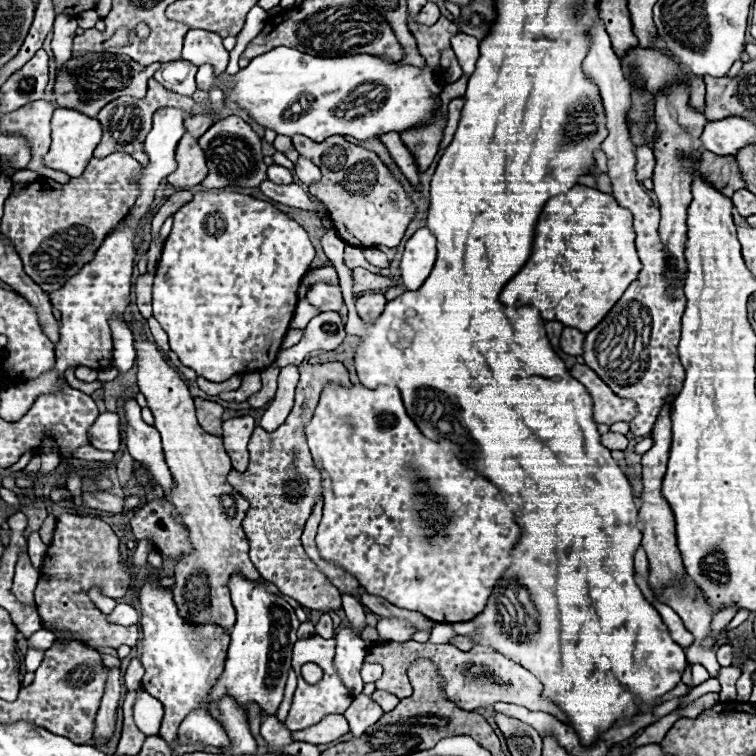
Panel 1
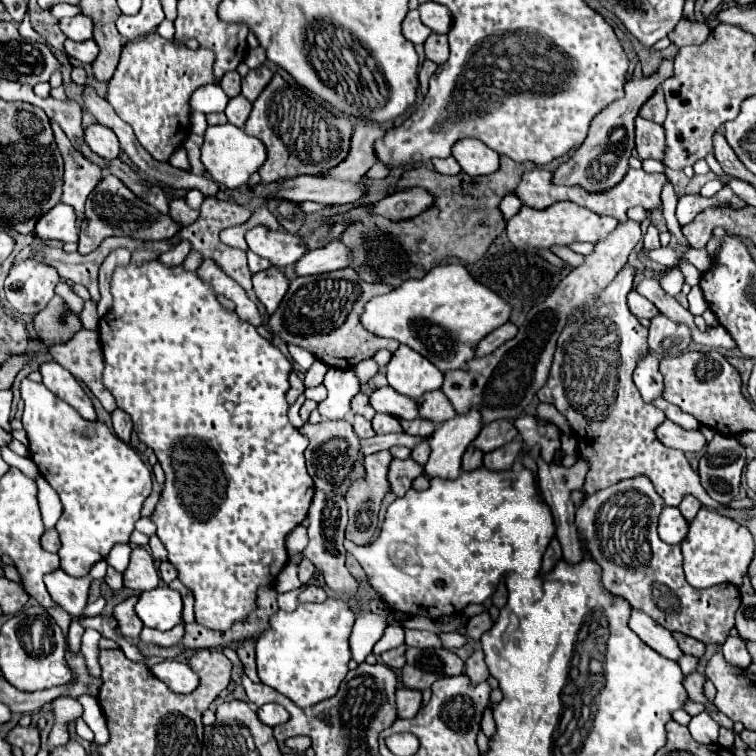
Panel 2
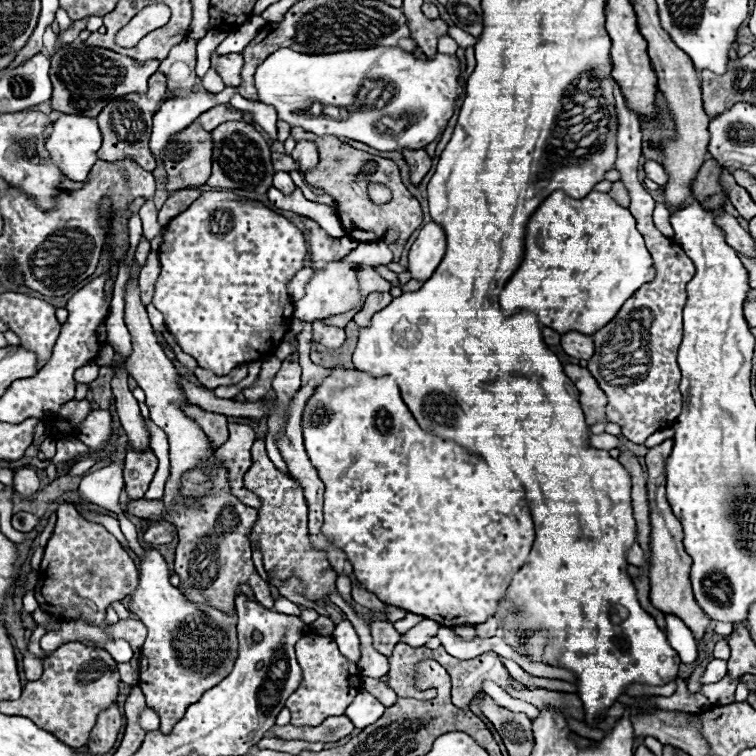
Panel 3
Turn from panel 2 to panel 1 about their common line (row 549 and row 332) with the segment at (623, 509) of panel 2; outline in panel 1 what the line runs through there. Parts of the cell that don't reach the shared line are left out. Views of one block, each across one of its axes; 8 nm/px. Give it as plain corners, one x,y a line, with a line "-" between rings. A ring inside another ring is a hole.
596,20
588,28
588,40
590,46
582,62
582,70
600,90
608,130
608,136
602,142
602,150
608,158
608,178
612,184
612,196
622,208
628,208
634,216
636,248
642,262
642,270
638,278
628,286
626,294
622,294
622,298
606,314
606,318
586,334
584,360
618,396
630,398
638,404
638,414
630,422
630,432
636,436
648,436
654,426
654,420
660,414
660,408
666,402
666,396
670,392
678,394
684,382
682,364
676,356
676,344
680,340
680,318
684,312
686,298
682,290
678,290
674,298
668,296
670,284
664,276
666,256
658,240
660,212
658,208
654,208
650,196
634,178
634,144
626,128
626,112
630,110
632,84
624,80
620,70
620,58
614,54
610,38
604,32
604,24
600,20

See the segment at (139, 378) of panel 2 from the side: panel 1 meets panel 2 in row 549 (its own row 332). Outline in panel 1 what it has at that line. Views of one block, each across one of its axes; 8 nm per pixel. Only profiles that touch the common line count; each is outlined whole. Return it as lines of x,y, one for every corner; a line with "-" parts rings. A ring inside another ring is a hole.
198,192
174,214
174,226
154,274
154,318
168,334
170,350
180,362
210,382
234,374
260,372
276,362
288,324
298,304
298,286
310,270
314,246
306,230
264,200
238,192

